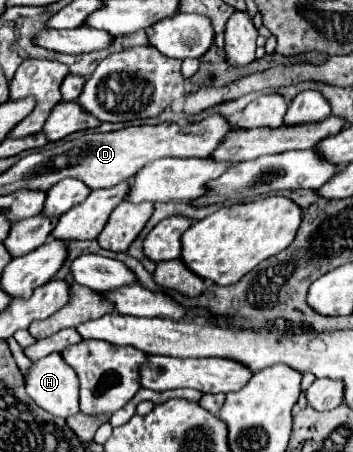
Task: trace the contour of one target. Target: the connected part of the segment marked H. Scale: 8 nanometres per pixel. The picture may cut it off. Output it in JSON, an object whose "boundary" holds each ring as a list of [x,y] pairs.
{"boundary":[[[59,353],[35,361],[25,387],[27,395],[53,417],[67,419],[79,411],[79,379]]]}

